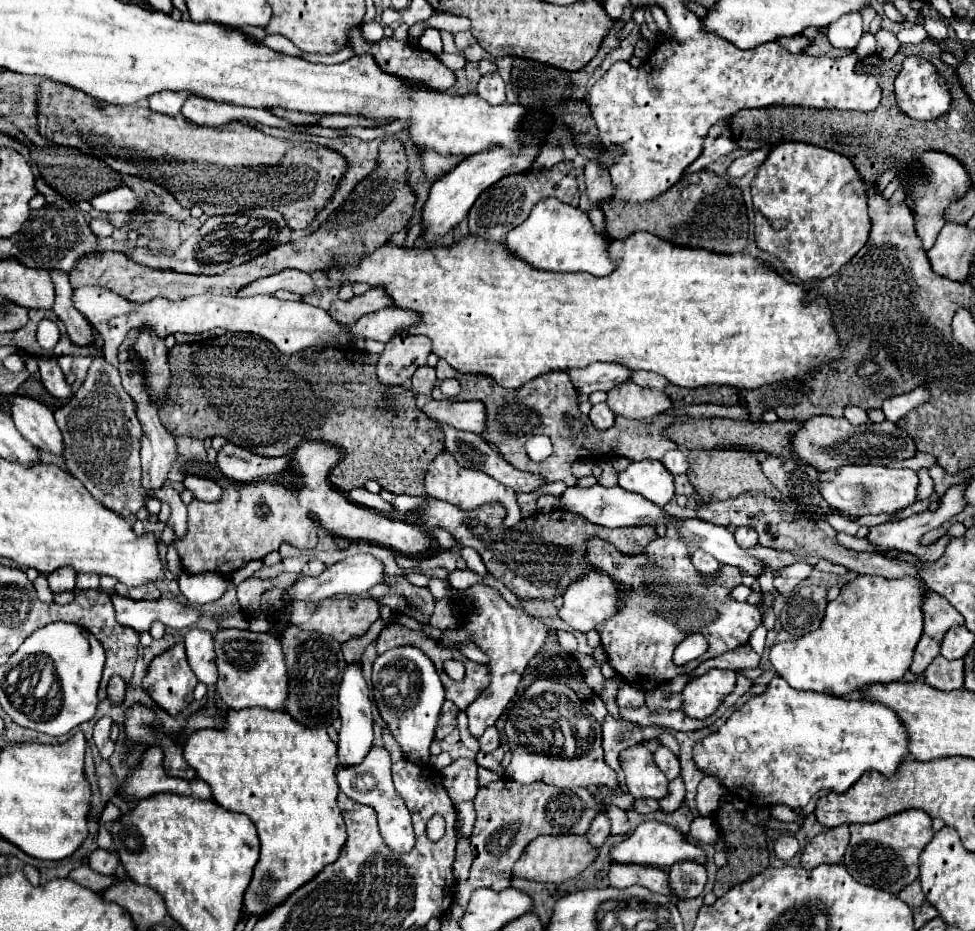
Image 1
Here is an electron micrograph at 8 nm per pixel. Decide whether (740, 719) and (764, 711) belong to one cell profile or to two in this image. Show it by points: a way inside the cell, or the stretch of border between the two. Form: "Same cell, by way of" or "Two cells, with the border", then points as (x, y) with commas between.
Same cell, by way of (752, 719)

